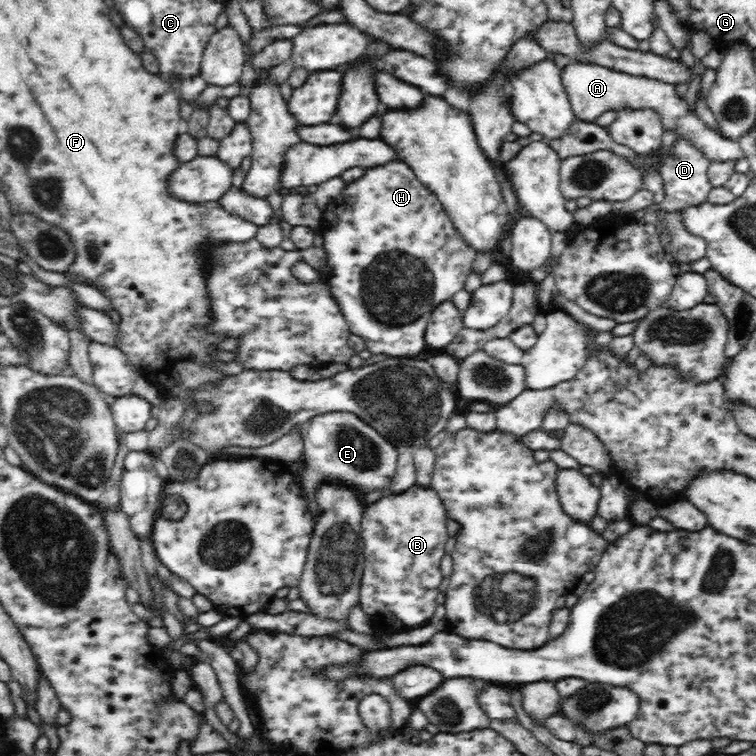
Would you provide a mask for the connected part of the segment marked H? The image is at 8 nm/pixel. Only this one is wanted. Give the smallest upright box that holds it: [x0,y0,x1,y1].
[318,160,476,355]

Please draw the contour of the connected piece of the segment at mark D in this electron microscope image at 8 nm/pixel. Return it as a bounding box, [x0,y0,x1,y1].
[659,135,713,211]

